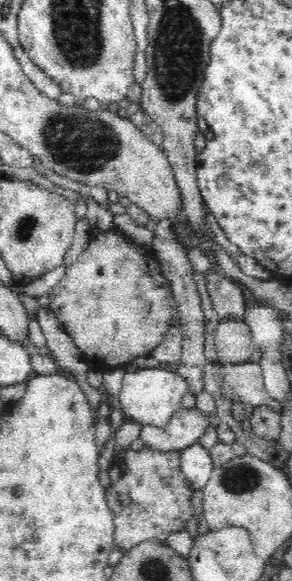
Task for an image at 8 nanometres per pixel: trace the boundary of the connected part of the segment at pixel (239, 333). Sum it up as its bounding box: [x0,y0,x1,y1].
[214,320,253,363]

